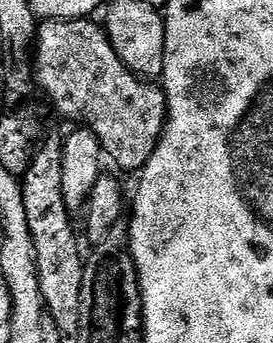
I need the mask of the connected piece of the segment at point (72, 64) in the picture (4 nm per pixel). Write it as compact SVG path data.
M47 18L39 25L38 37L32 51L37 85L54 101L54 106L66 118L79 118L102 145L102 153L122 170L141 171L148 164L152 152L166 127L166 91L154 80L143 80L133 74L116 56L105 29L90 18Z

